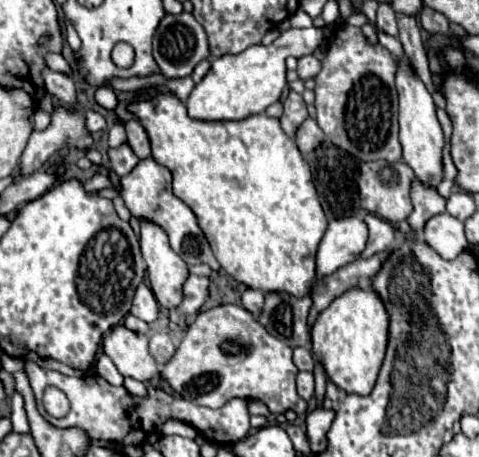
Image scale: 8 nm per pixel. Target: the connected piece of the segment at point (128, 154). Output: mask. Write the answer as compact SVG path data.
M123 143L117 149L109 149L109 167L115 169L119 177L125 177L137 163L139 157L133 153L133 149L127 143Z

